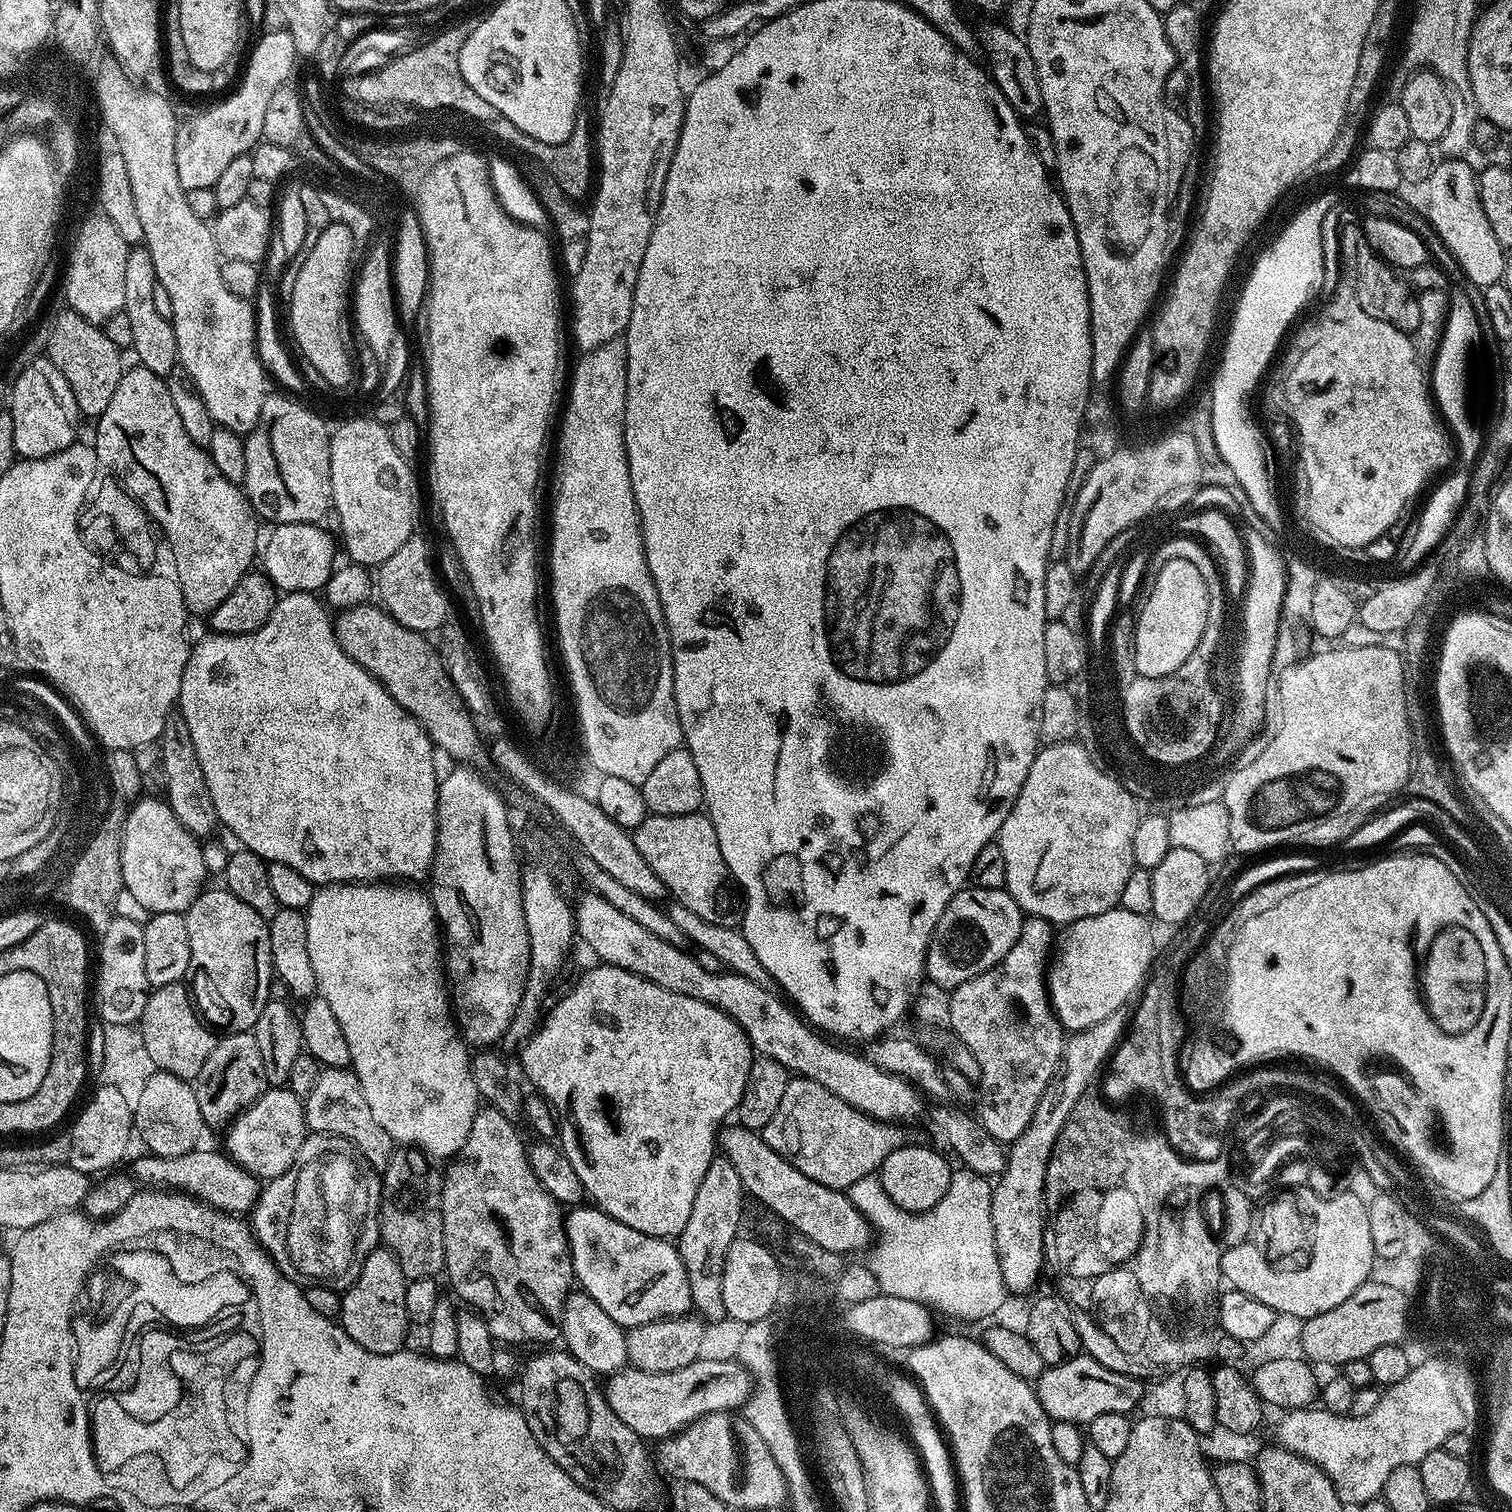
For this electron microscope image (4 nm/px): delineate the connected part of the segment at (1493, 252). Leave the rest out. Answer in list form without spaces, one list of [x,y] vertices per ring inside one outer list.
[[[1444,158],[1441,161],[1433,167],[1426,181],[1426,219],[1457,260],[1468,284],[1477,284],[1480,290],[1499,284],[1503,278],[1506,249],[1498,246],[1498,238],[1494,238],[1494,230],[1490,230],[1490,222],[1486,222],[1486,210],[1482,210],[1482,202],[1478,198],[1477,169],[1472,169],[1464,158]]]

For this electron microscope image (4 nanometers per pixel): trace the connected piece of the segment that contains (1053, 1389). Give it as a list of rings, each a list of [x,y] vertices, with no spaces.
[[[1087,1354],[1078,1355],[1064,1364],[1053,1364],[1047,1367],[1045,1372],[1034,1381],[1034,1387],[1036,1396],[1041,1400],[1051,1421],[1061,1420],[1081,1426],[1086,1426],[1091,1420],[1098,1418],[1098,1414],[1132,1414],[1134,1410],[1136,1412],[1141,1407],[1141,1401],[1146,1391],[1145,1381],[1126,1374],[1118,1374],[1114,1370],[1102,1366],[1093,1356]]]

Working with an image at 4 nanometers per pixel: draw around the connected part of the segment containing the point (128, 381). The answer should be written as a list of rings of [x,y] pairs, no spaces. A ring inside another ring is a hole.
[[[139,366],[129,367],[118,382],[118,390],[114,390],[114,398],[110,398],[110,406],[106,406],[106,410],[102,410],[102,414],[95,421],[95,424],[96,440],[94,439],[94,447],[96,457],[100,459],[100,463],[105,469],[109,468],[113,472],[109,473],[115,477],[118,483],[138,501],[140,507],[148,513],[151,523],[159,531],[160,528],[164,531],[164,536],[168,539],[169,546],[172,547],[172,556],[176,559],[174,579],[180,585],[182,598],[186,602],[188,611],[193,617],[207,617],[215,608],[222,606],[222,601],[230,595],[230,590],[234,590],[234,586],[238,586],[238,582],[253,567],[252,559],[255,556],[257,559],[258,556],[258,544],[256,548],[256,524],[258,525],[258,517],[256,511],[252,509],[252,504],[248,501],[248,497],[245,496],[243,487],[225,478],[222,475],[222,470],[218,470],[218,466],[214,466],[214,462],[208,457],[207,451],[199,448],[194,442],[190,442],[190,434],[186,434],[186,429],[182,427],[182,418],[178,418],[178,409],[174,406],[174,398],[170,398],[167,379],[154,374],[154,370],[146,370]]]

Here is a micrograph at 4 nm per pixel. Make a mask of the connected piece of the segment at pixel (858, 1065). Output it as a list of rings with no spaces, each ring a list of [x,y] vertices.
[[[588,890],[585,893],[574,904],[575,935],[580,940],[584,939],[585,946],[597,956],[597,961],[638,974],[662,986],[662,990],[674,990],[674,994],[686,994],[686,998],[698,998],[698,1002],[706,1002],[722,1010],[738,1022],[752,1044],[753,1053],[774,1058],[774,1062],[782,1065],[789,1074],[826,1086],[826,1090],[838,1094],[842,1102],[850,1102],[850,1106],[865,1112],[870,1118],[897,1126],[907,1125],[907,1120],[919,1118],[924,1104],[914,1083],[880,1069],[860,1052],[827,1048],[819,1040],[821,1037],[817,1029],[805,1023],[799,1011],[785,1003],[777,993],[762,990],[749,978],[731,970],[702,970],[691,951],[688,953],[684,948],[675,948],[670,942],[658,938],[658,934],[650,934],[650,930],[638,926],[634,918],[626,918],[626,914],[614,910],[610,902],[595,892]]]

